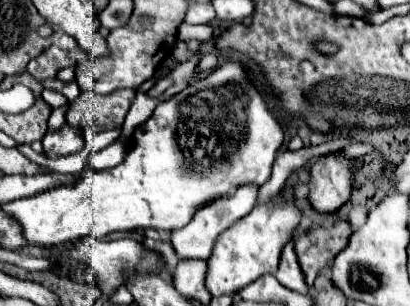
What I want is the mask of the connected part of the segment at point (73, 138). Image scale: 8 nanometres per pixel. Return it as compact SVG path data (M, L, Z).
M65 123L59 131L49 131L41 143L47 155L71 155L85 149L85 135L83 131Z

